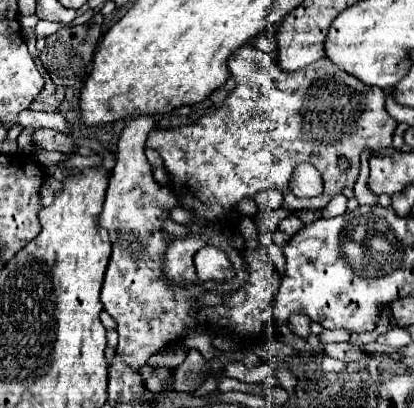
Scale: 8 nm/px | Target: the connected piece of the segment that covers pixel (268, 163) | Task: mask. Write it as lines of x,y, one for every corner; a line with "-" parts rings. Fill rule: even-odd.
249,45
239,47
229,57
229,71
237,85
215,113
203,115
195,125
189,125
189,127
153,129
147,137
147,147
155,149
163,157
165,167
171,173
173,183
177,185
173,189
175,189
175,195
179,197
181,207
189,209
197,217
197,223
189,225
191,235
171,241
167,245
163,271
171,281
183,281
183,283
199,281
195,265
193,265
193,257
201,247
213,245
229,257
229,261
233,265
233,277
229,281
207,281
207,283
203,283
205,289
211,289
217,293
237,291
239,287
243,287
249,273
247,273
247,265
241,257
241,251
229,247
229,239
223,233
223,229
229,227
229,223
233,219
231,215
241,199
255,197
261,189
275,187
283,193
283,197
285,197
283,207
289,211
323,209
337,193
341,193
341,189
355,185
355,181
359,177
359,155
363,149
377,151
377,149
387,149
391,145
397,121
385,109
385,91
383,89
361,85
359,79
347,75
337,65
333,65
329,59
311,63
307,69
303,69
303,77
295,77
291,73
281,71
277,67
275,59
277,59
275,53
263,53
-
339,155
345,155
349,159
351,167
347,171
339,169
339,165
337,165
-
299,163
311,163
321,171
323,181
325,181
325,189
321,195
317,195
313,199
299,199
291,193
289,177

